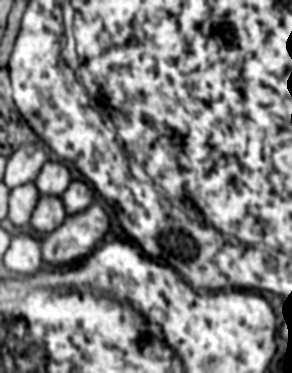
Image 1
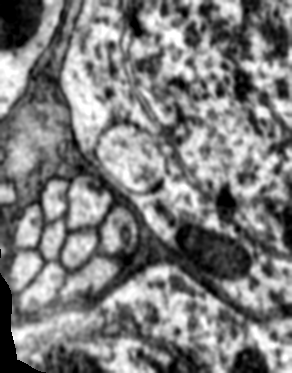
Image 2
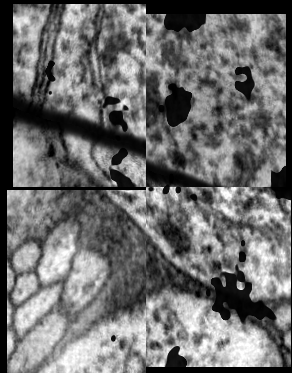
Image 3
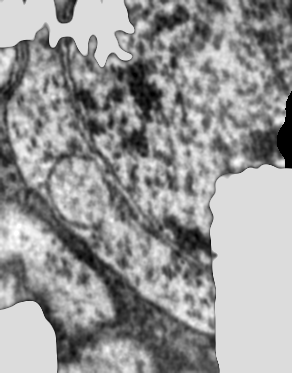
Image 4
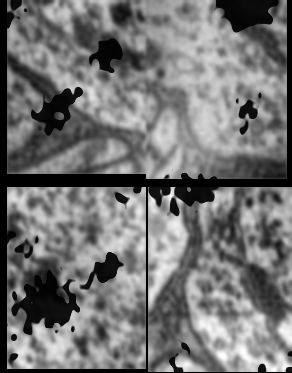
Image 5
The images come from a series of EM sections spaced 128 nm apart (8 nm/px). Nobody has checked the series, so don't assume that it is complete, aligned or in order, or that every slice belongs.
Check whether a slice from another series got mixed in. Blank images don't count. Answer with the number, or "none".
none

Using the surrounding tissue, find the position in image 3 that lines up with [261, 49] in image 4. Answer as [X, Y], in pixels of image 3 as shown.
[273, 68]

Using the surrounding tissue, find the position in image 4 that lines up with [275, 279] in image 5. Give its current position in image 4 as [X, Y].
[101, 101]

